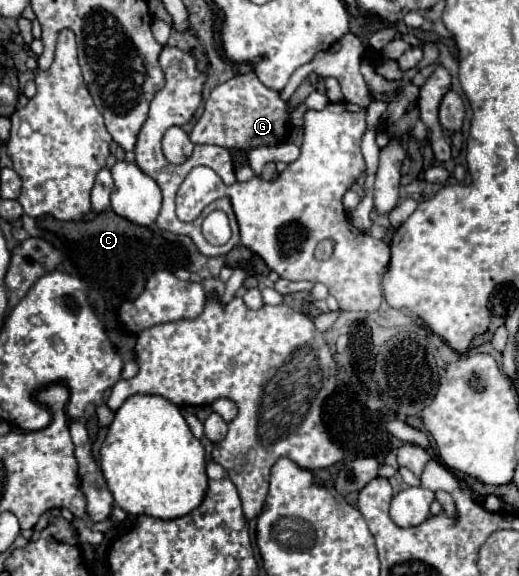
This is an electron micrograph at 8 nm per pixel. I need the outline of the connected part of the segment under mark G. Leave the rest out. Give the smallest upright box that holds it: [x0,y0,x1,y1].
[189,71,291,151]

